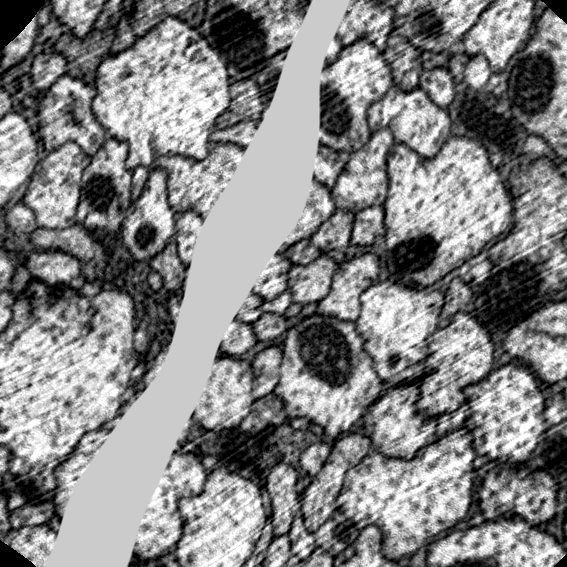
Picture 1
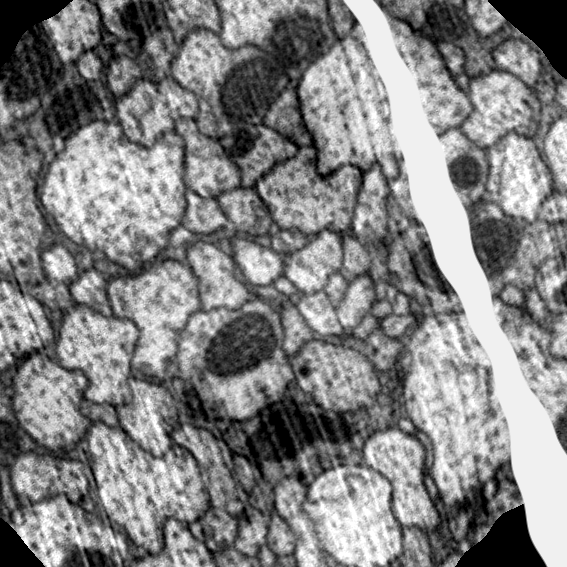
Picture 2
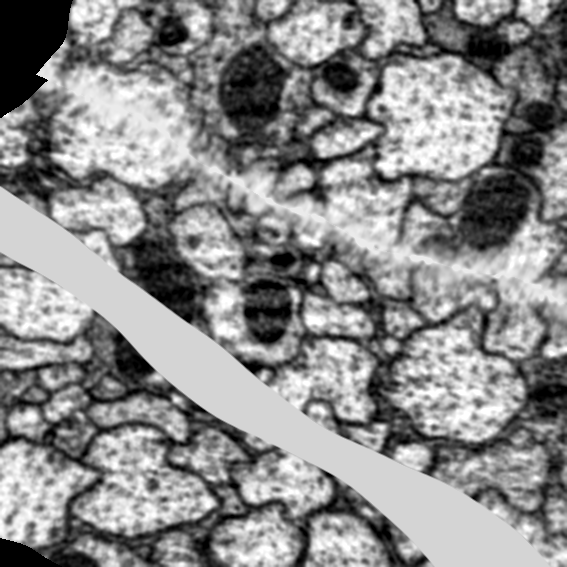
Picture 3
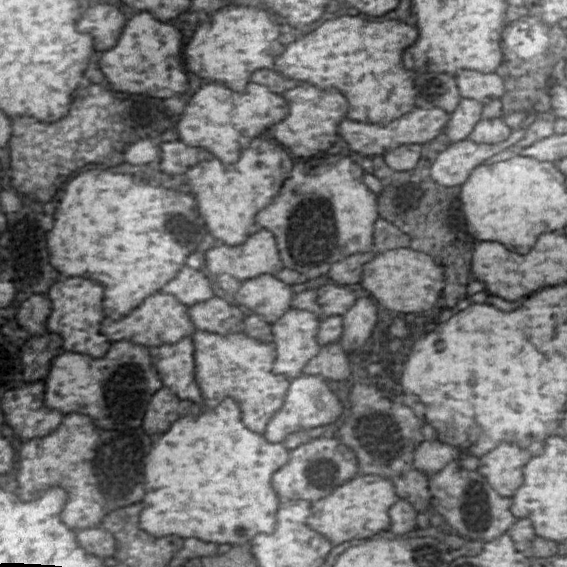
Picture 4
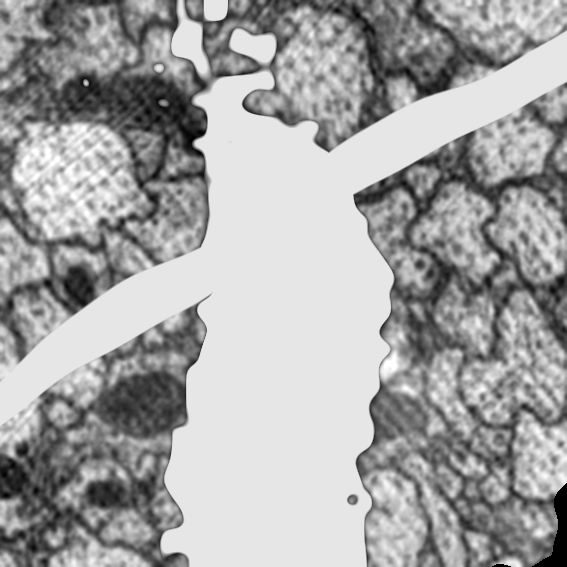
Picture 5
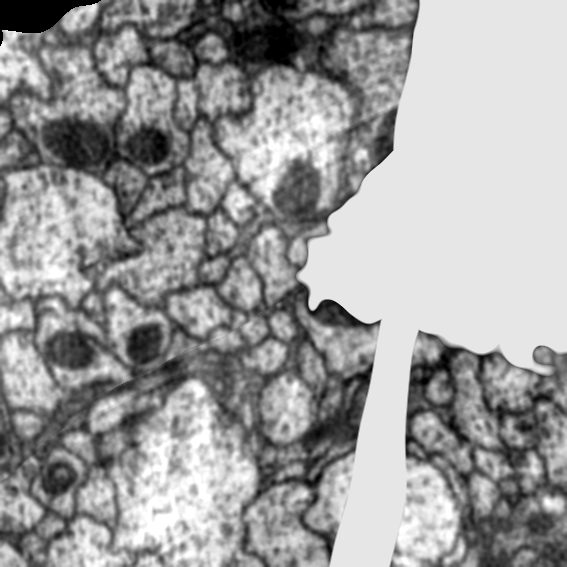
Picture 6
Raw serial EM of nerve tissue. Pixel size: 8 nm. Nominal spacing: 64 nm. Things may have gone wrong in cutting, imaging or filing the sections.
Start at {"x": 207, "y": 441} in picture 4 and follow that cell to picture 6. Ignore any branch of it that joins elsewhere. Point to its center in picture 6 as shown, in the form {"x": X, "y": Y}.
{"x": 59, "y": 230}

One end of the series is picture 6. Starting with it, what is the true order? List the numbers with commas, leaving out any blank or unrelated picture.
6, 1, 4, 2, 5, 3

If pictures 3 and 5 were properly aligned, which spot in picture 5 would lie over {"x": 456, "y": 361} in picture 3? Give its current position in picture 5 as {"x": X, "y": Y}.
{"x": 287, "y": 82}

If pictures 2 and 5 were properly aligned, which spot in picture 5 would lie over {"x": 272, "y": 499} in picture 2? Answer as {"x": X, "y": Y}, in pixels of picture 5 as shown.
{"x": 431, "y": 456}

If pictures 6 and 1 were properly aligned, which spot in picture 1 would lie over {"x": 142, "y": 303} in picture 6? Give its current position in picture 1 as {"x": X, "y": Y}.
{"x": 166, "y": 204}

